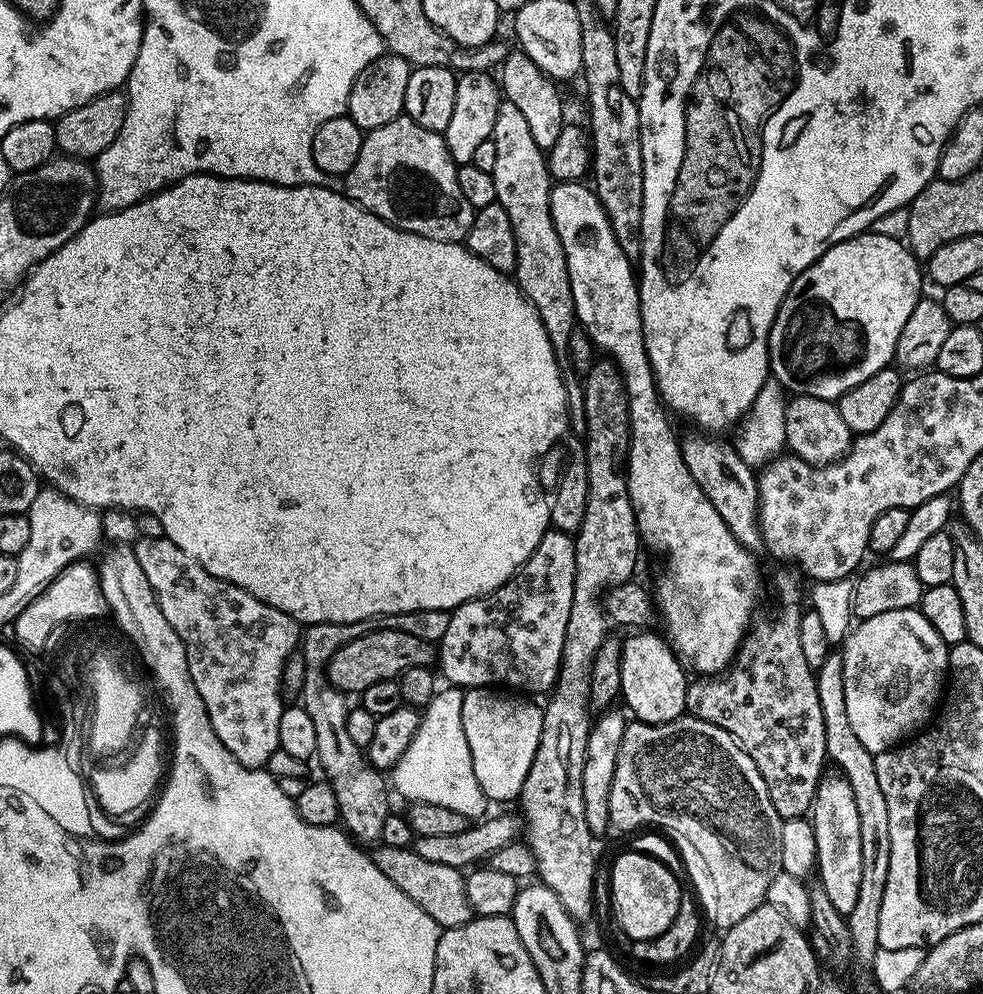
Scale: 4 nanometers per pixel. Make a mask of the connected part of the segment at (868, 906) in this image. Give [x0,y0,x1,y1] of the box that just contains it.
[815,654,890,961]

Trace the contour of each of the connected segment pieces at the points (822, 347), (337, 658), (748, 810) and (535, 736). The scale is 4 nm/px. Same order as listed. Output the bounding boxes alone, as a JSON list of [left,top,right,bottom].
[[768,230,922,402],[326,628,437,694],[610,714,782,930],[462,686,544,801]]

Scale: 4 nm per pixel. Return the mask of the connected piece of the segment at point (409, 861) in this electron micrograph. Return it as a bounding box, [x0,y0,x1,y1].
[370,844,474,929]

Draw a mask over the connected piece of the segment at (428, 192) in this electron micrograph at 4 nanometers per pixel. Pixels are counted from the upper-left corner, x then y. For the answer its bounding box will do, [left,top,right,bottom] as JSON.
[342,114,476,242]

